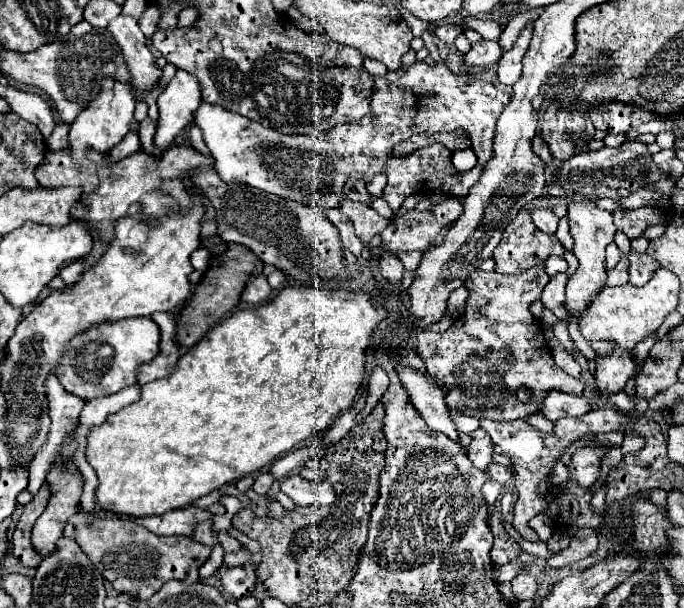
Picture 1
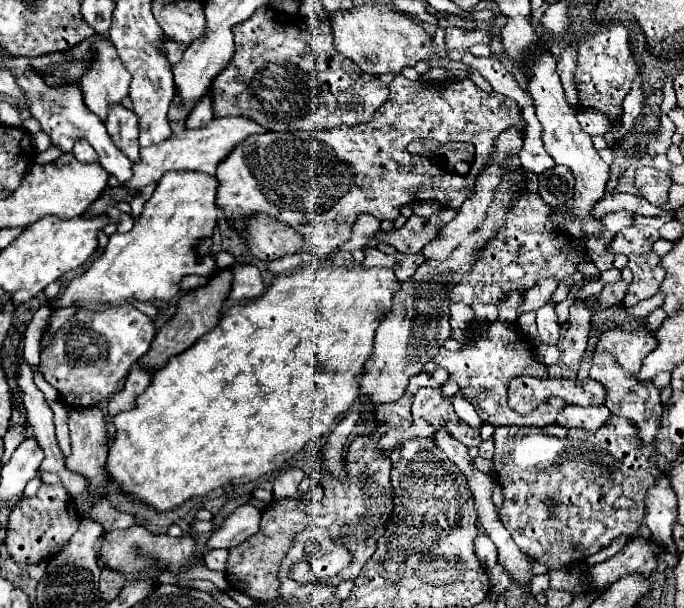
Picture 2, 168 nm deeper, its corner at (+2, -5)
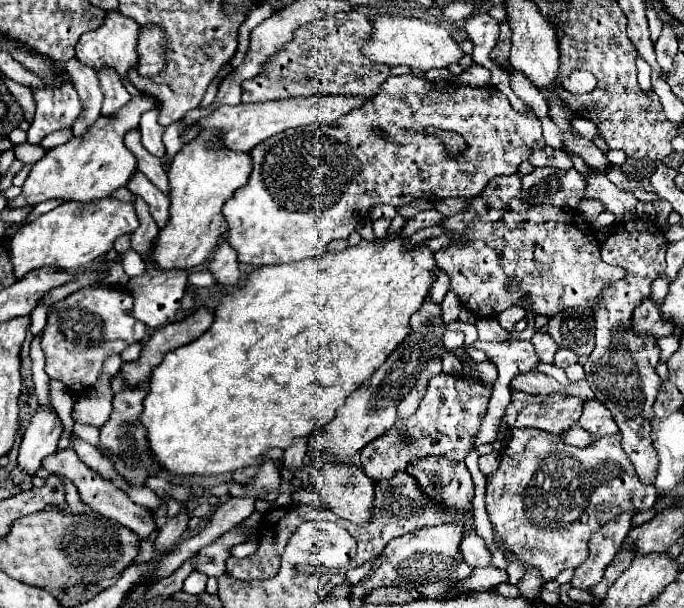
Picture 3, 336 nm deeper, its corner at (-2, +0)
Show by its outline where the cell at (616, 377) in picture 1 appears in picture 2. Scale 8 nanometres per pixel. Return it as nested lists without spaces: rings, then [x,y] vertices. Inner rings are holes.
[[[643,324],[641,328],[637,328],[633,332],[619,330],[619,328],[611,330],[611,332],[605,332],[599,338],[599,344],[597,344],[595,352],[611,354],[623,370],[627,370],[631,374],[637,374],[643,358],[651,350],[655,350],[655,344],[657,344],[655,334],[651,334],[647,330],[647,326]]]

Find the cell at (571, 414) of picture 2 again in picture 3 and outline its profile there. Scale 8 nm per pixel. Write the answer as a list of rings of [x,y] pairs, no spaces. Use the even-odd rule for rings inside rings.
[[[589,399],[583,403],[583,413],[579,417],[579,427],[593,433],[595,437],[605,437],[611,433],[619,433],[619,427],[615,425],[611,411],[595,399]]]

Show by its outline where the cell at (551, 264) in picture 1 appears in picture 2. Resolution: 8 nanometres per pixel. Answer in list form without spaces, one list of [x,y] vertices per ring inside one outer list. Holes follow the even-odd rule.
[[[539,282],[539,286],[527,290],[523,294],[523,302],[519,306],[519,316],[525,314],[525,312],[535,312],[537,308],[541,308],[543,304],[549,302],[551,294],[555,292],[555,282]]]

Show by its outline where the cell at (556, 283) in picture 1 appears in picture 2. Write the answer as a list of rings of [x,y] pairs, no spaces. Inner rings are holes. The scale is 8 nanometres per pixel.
[[[545,304],[537,310],[537,328],[539,336],[535,340],[535,346],[539,344],[559,344],[559,324],[555,322],[555,304]]]

